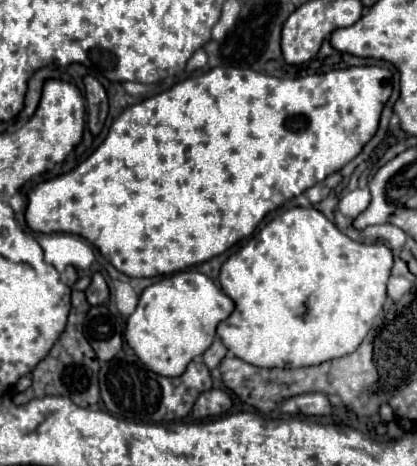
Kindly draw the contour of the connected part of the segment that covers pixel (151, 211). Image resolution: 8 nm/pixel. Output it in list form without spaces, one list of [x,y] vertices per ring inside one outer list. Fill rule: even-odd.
[[[354,66],[346,70],[330,70],[326,74],[312,74],[312,76],[297,76],[294,78],[277,78],[266,76],[260,72],[254,72],[250,68],[226,68],[216,67],[202,76],[186,78],[178,84],[174,84],[170,90],[156,94],[152,98],[146,98],[130,108],[126,108],[110,126],[110,132],[102,146],[86,158],[78,168],[72,172],[46,180],[38,184],[30,196],[28,196],[28,208],[26,208],[26,224],[34,232],[42,234],[54,234],[54,232],[68,232],[78,234],[92,242],[100,254],[122,274],[126,276],[138,276],[138,278],[154,278],[164,274],[174,274],[180,270],[186,270],[190,266],[202,264],[214,256],[220,256],[240,240],[248,238],[256,226],[264,220],[266,214],[280,208],[286,200],[300,196],[304,190],[314,186],[314,182],[322,182],[326,176],[338,172],[342,166],[346,166],[352,158],[360,154],[364,144],[376,134],[378,120],[382,114],[382,108],[386,106],[388,98],[392,94],[392,74],[388,68],[380,66]]]

